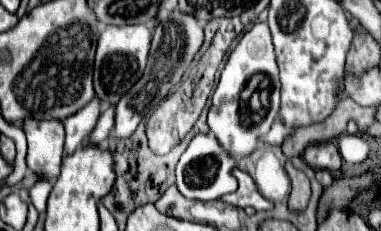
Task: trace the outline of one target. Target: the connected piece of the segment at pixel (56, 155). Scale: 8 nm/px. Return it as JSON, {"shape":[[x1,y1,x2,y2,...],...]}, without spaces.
{"shape":[[27,118,27,122,23,124,23,130,29,142,27,166,33,172,43,174,43,178,59,176,63,138,65,138,63,124]]}

